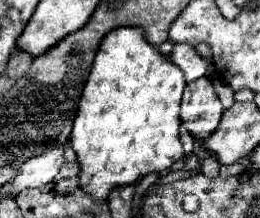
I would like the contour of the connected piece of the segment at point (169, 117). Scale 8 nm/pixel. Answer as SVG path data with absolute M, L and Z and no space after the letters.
M115 28L115 32L109 32L109 36L101 40L71 132L71 146L77 152L81 166L79 182L85 192L95 196L95 200L107 200L113 186L133 184L137 178L147 176L149 172L167 170L173 162L183 158L179 140L179 104L183 88L183 72L179 72L179 68L175 68L175 64L171 64L157 48L151 48L139 28Z

